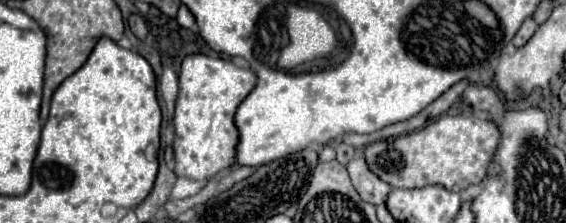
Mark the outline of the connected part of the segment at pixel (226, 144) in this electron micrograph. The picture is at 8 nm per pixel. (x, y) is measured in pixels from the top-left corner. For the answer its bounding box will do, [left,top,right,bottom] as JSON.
[174,54,256,181]

